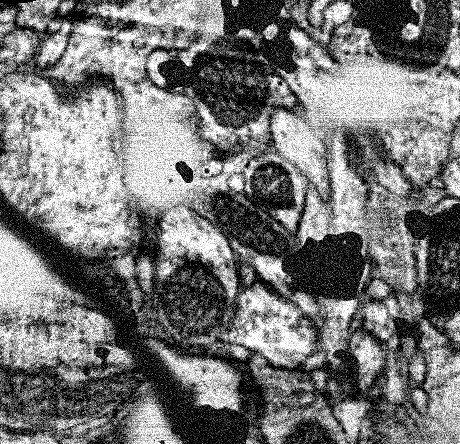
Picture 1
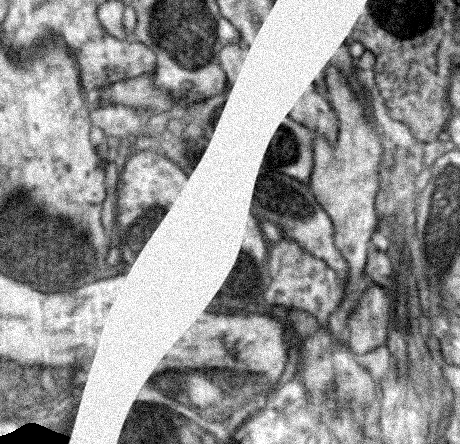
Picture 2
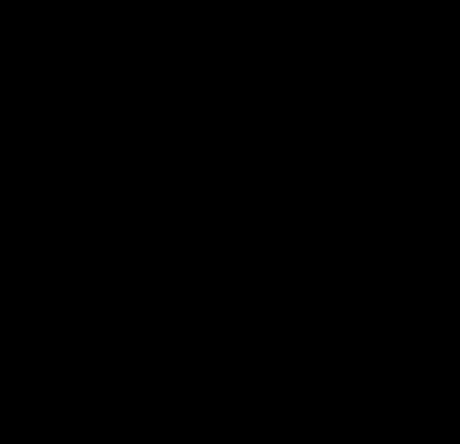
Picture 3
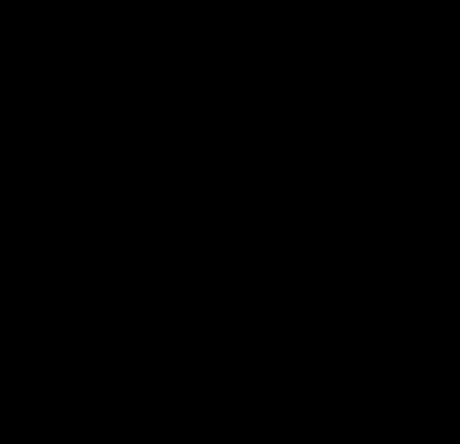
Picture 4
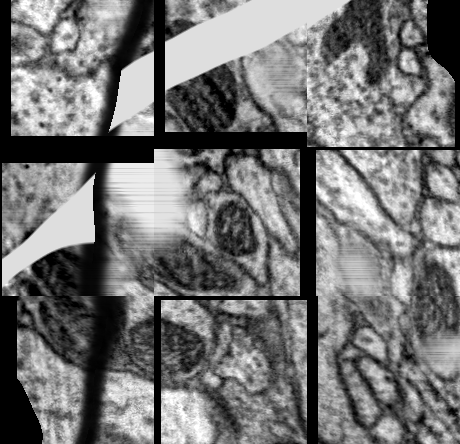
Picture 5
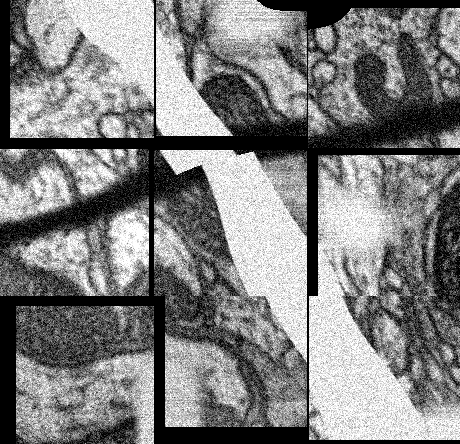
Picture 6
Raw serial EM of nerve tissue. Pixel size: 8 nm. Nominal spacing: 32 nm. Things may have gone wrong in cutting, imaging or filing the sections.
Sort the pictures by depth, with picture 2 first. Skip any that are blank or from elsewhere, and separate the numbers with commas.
2, 6, 1, 5

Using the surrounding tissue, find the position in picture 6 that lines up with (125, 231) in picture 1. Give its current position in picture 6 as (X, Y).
(76, 245)

